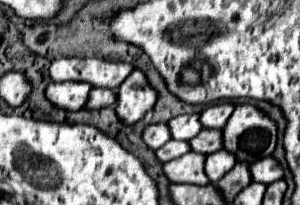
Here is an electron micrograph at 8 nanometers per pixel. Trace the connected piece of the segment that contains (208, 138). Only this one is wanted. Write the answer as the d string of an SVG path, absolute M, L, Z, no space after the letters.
M202 129L202 133L198 133L198 137L194 137L190 141L192 151L210 155L214 151L222 149L222 131L220 129Z

